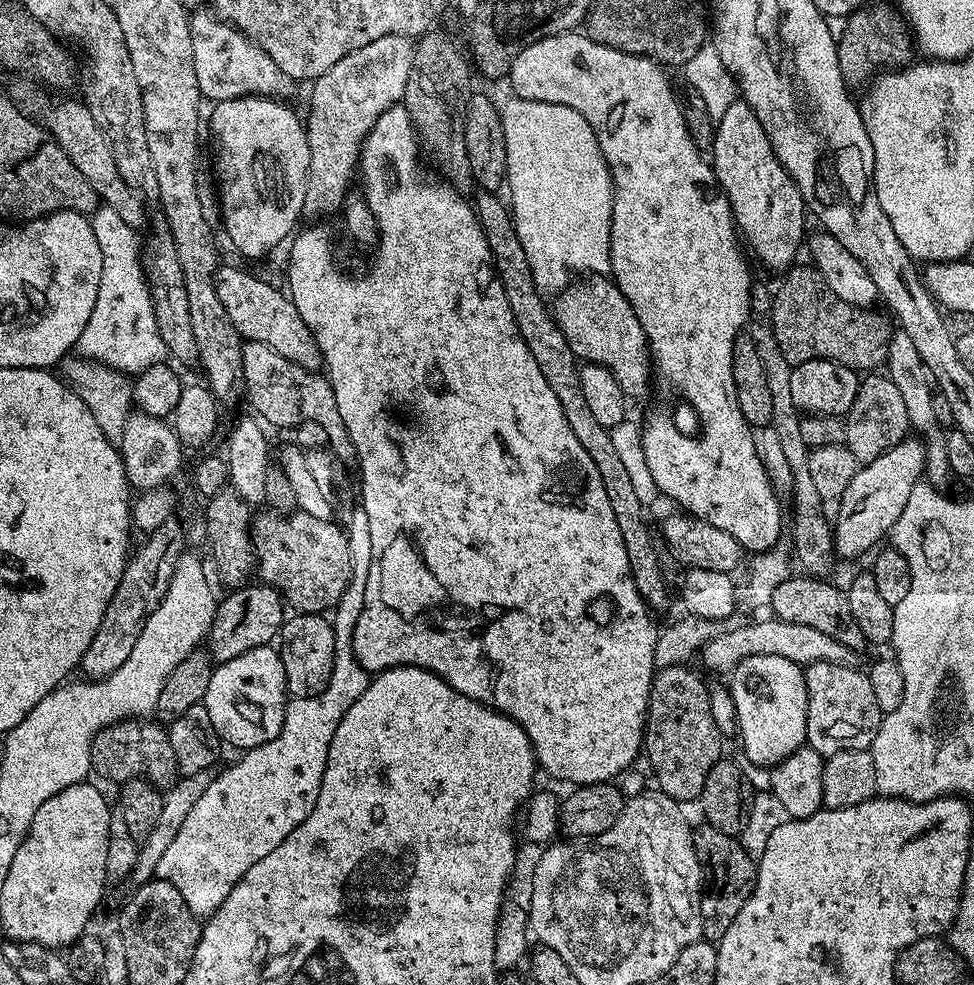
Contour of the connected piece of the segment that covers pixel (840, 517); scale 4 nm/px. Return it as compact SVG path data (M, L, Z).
M905 438L898 446L886 450L886 454L874 458L874 462L857 467L854 478L850 478L850 486L846 486L839 498L836 520L834 516L832 543L835 555L842 558L871 553L877 547L875 544L891 533L898 518L902 518L906 498L910 498L910 490L914 490L923 476L924 441L920 438Z

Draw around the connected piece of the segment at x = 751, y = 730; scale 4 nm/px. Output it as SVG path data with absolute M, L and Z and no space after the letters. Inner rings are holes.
M750 657L730 672L738 737L752 764L775 766L806 744L806 678L804 668L782 657Z

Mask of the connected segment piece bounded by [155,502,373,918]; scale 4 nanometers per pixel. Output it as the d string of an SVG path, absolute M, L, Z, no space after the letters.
M358 502L353 505L346 531L351 574L335 601L336 616L331 617L332 629L336 635L336 649L330 682L320 691L319 696L311 700L289 699L284 710L280 734L262 746L247 749L241 755L244 756L241 760L234 761L229 768L222 769L220 773L217 771L213 775L205 792L202 793L202 798L194 802L190 814L186 814L186 822L182 822L174 842L170 842L170 847L164 851L156 867L155 879L170 882L170 886L174 886L178 894L182 894L186 906L190 906L190 914L198 918L213 916L218 906L222 906L226 894L234 890L242 874L246 874L246 870L250 870L254 862L266 858L266 854L270 854L274 846L279 846L282 838L286 838L286 834L290 834L295 828L302 826L302 822L306 822L310 810L314 810L314 802L318 802L318 790L322 786L322 774L326 770L326 758L330 742L334 738L334 730L338 730L338 722L342 722L346 710L350 710L350 706L354 706L354 702L362 698L368 685L370 673L361 666L352 649L354 626L358 622L358 614L362 614L370 559L373 557L370 520L363 504Z

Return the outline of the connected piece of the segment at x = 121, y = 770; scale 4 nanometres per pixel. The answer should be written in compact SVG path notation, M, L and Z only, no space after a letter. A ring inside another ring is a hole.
M140 718L107 724L92 739L92 772L95 775L109 776L110 779L116 780L115 782L143 778L158 789L171 788L178 779L178 769L174 746L170 746L168 741L167 727L156 722L145 722Z

